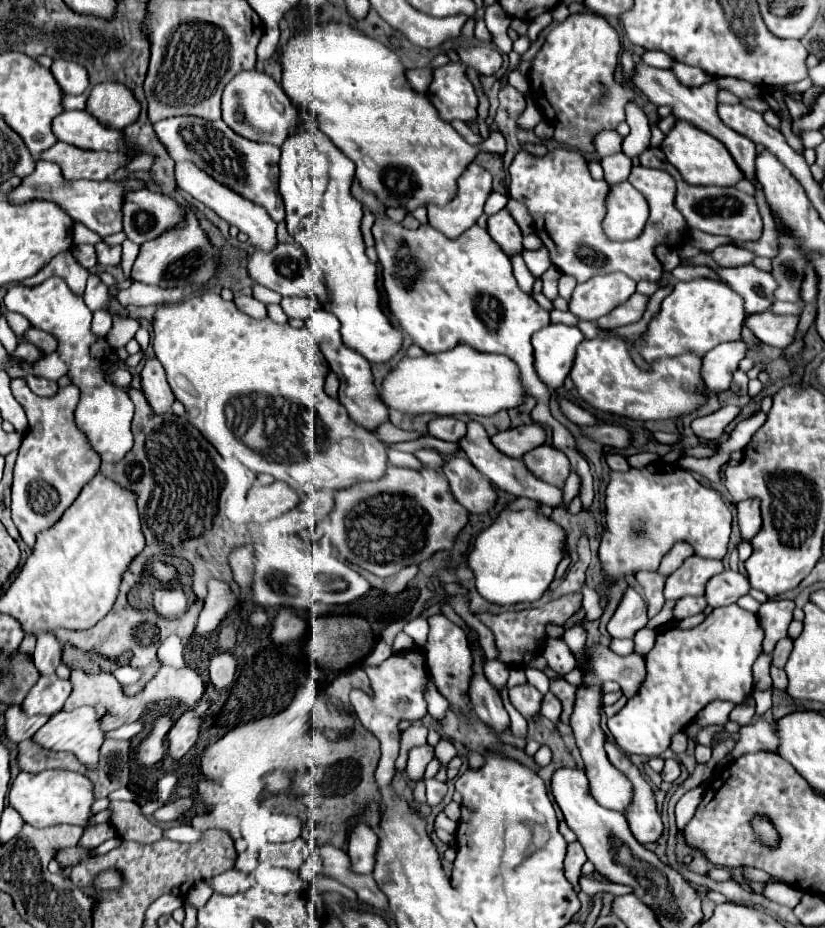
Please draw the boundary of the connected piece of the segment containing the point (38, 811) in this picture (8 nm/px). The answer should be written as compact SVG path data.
M45 770L41 774L27 774L19 772L15 782L11 782L9 788L9 806L13 806L27 824L45 828L53 824L77 824L85 826L91 816L91 804L93 804L93 784L83 774L73 772L57 772L57 770Z

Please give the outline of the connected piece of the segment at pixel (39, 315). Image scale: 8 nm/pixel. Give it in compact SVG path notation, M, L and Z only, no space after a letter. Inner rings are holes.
M47 278L39 286L11 286L5 294L5 306L9 312L17 312L25 316L33 328L45 330L57 338L57 354L65 358L69 370L67 376L79 388L81 398L75 408L75 426L85 434L87 444L95 450L103 462L115 462L115 458L123 458L133 446L131 420L133 420L133 402L125 388L131 386L129 370L111 370L105 372L103 360L91 354L91 346L101 340L91 332L91 310L85 306L83 298L75 294L63 278Z

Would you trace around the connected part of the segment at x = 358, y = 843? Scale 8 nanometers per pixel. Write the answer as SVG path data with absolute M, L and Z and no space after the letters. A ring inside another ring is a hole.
M357 822L349 834L347 854L353 862L353 870L359 874L371 874L377 852L377 834L371 830L367 822Z

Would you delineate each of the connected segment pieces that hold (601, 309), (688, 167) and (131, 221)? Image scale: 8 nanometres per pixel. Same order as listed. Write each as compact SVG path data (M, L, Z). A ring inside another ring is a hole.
M615 272L597 276L589 282L577 284L569 300L569 312L573 312L579 320L597 320L625 302L633 292L635 282L625 274Z
M677 120L677 126L665 136L661 142L661 150L665 152L667 160L679 170L683 180L691 186L735 186L745 174L737 168L737 162L731 158L729 150L707 132L691 126L689 122Z
M131 190L121 204L123 232L135 242L143 244L163 234L169 226L181 224L179 204L171 196L163 196L151 190Z

